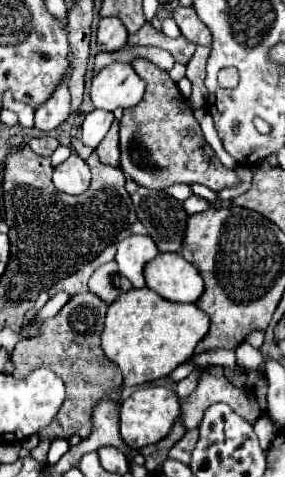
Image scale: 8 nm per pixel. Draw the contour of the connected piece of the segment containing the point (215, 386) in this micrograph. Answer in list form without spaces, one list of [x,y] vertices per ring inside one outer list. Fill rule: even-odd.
[[[207,367],[203,369],[201,381],[197,385],[197,389],[185,397],[181,401],[181,409],[183,409],[183,421],[185,421],[185,429],[195,429],[203,417],[203,411],[213,405],[213,403],[227,403],[235,413],[239,413],[241,417],[245,417],[247,421],[255,423],[267,409],[267,387],[268,383],[264,376],[257,375],[253,371],[231,371],[231,369],[223,369],[223,367]],[[257,377],[261,378],[257,381]]]

